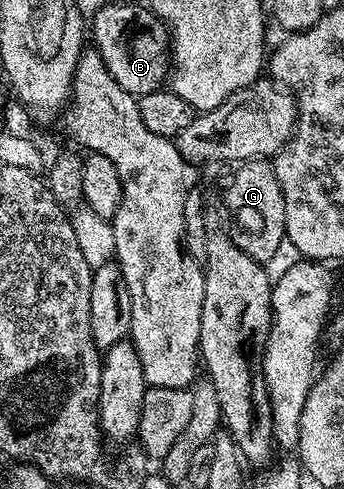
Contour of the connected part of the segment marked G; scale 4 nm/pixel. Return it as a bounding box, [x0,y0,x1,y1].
[221,160,286,264]

